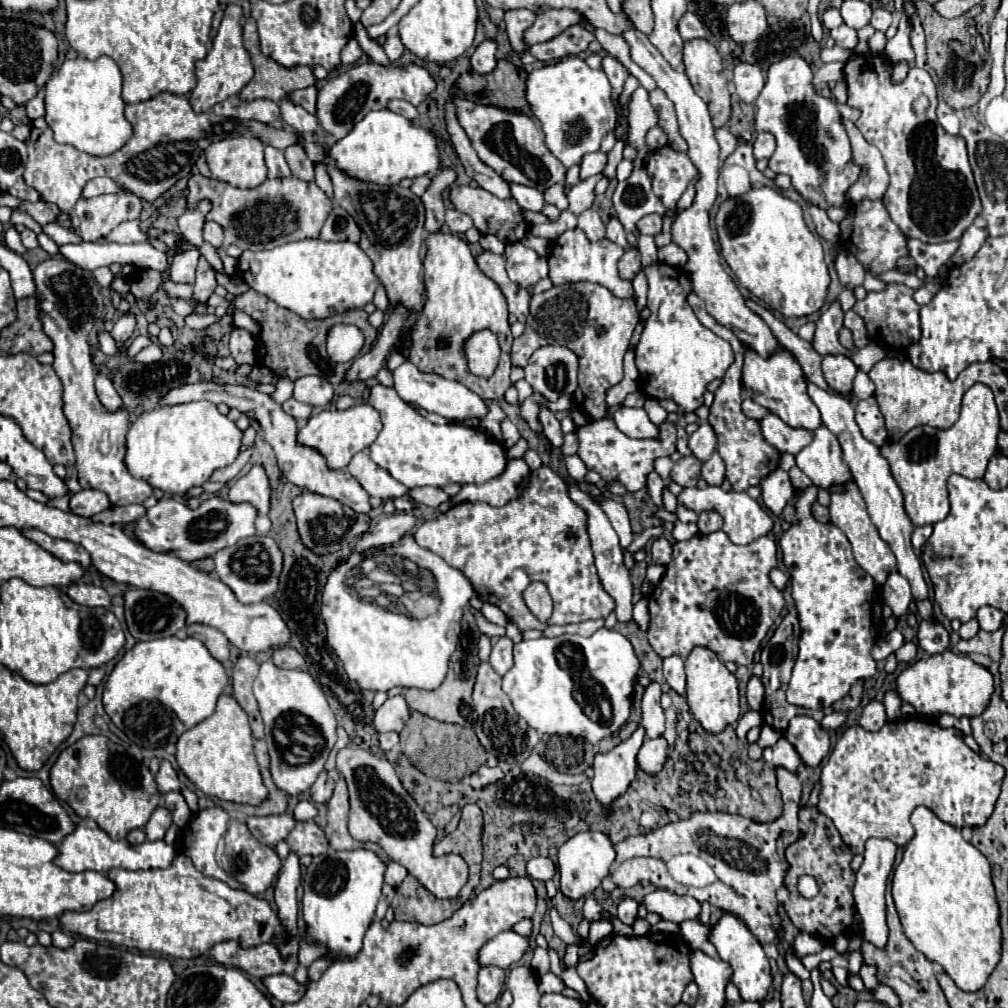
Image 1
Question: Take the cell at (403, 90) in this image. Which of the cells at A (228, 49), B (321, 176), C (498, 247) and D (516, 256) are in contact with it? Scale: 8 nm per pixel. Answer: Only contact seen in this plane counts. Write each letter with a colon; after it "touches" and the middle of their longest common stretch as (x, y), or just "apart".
A: apart
B: apart
C: apart
D: apart

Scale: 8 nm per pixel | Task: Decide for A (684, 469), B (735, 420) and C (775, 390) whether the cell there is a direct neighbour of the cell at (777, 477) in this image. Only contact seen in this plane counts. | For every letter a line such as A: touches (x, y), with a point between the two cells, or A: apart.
A: apart
B: touches (768, 474)
C: apart

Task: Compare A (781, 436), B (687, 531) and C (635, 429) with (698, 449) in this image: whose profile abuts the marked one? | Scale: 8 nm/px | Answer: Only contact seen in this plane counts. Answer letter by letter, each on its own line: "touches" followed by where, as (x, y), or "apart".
A: apart
B: apart
C: apart

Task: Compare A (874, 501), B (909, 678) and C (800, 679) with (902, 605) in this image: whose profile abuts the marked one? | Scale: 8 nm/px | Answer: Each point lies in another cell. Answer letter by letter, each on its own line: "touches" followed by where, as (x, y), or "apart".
A: touches (908, 583)
B: apart
C: touches (880, 596)

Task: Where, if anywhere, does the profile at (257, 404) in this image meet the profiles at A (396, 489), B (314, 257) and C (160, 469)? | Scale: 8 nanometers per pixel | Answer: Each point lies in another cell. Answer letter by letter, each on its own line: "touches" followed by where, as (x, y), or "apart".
A: touches (358, 482)
B: apart
C: touches (190, 401)

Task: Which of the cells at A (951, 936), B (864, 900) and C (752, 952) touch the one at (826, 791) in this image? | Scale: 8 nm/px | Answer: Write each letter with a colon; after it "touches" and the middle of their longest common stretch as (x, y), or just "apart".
A: touches (934, 813)
B: touches (879, 838)
C: apart

